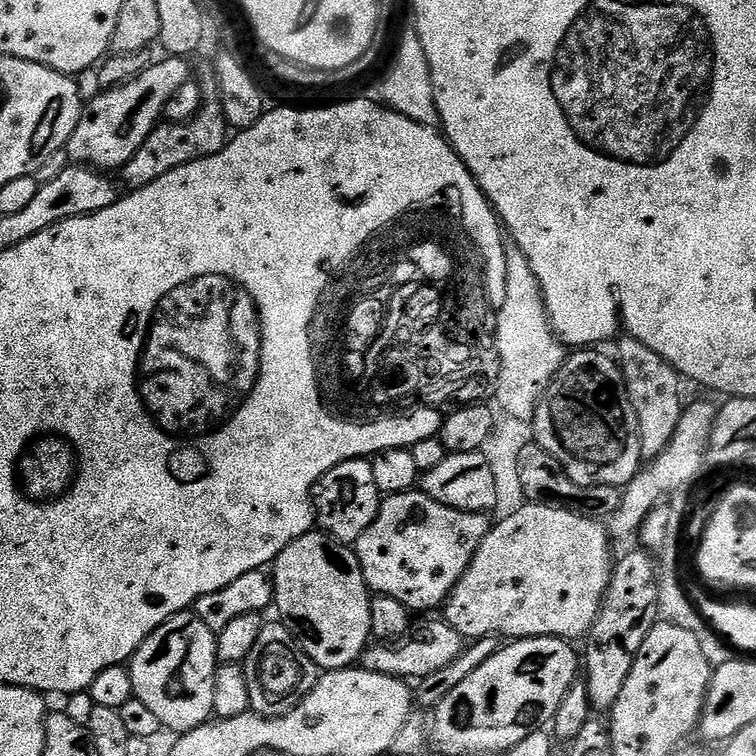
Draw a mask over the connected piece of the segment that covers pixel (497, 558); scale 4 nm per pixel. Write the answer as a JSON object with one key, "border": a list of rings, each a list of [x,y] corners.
{"border":[[[524,502],[521,505],[521,508],[517,512],[510,513],[505,520],[499,521],[497,519],[493,523],[492,529],[489,530],[482,542],[482,546],[478,546],[478,550],[474,554],[474,558],[470,562],[466,574],[462,574],[458,586],[454,586],[454,590],[448,595],[448,602],[442,609],[442,618],[450,626],[454,626],[454,630],[458,630],[458,634],[463,636],[465,641],[468,642],[478,641],[483,636],[494,636],[497,638],[556,636],[558,639],[576,642],[579,636],[580,639],[587,637],[588,631],[594,626],[594,622],[600,613],[600,608],[604,604],[604,595],[608,593],[608,583],[612,580],[612,573],[614,571],[612,546],[614,544],[610,539],[609,530],[599,519],[587,514],[581,514],[579,516],[576,513],[579,511],[573,510],[568,506],[557,506],[551,502]]]}

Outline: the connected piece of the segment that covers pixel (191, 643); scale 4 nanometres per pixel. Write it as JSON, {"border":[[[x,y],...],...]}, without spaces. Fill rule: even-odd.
{"border":[[[185,610],[179,612],[177,616],[171,616],[170,619],[165,622],[162,626],[158,626],[154,629],[151,634],[142,642],[142,646],[138,651],[134,653],[130,661],[130,671],[132,674],[132,681],[134,682],[134,696],[135,699],[146,702],[146,707],[152,711],[152,713],[158,717],[158,722],[165,729],[168,728],[175,734],[183,734],[194,730],[198,726],[207,724],[209,720],[213,719],[214,716],[214,674],[218,667],[218,661],[216,659],[216,638],[217,633],[210,630],[210,626],[206,626],[206,622],[202,622],[202,618],[198,618],[195,611]]]}

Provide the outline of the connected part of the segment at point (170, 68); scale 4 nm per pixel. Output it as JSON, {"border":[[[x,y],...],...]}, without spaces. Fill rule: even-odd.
{"border":[[[168,56],[150,66],[146,74],[138,74],[138,78],[117,88],[105,88],[87,101],[81,107],[78,126],[74,126],[74,134],[70,134],[66,145],[71,163],[97,170],[123,169],[124,164],[138,154],[142,142],[146,142],[161,123],[164,107],[166,102],[170,102],[174,90],[189,80],[188,63],[183,56]]]}

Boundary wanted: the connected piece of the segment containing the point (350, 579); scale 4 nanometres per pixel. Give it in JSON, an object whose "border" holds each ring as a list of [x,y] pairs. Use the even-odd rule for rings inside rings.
{"border":[[[313,530],[302,538],[295,539],[294,542],[286,546],[286,550],[282,550],[282,554],[278,556],[276,561],[272,564],[272,585],[273,585],[273,601],[276,610],[279,610],[281,621],[287,624],[288,628],[295,633],[297,640],[306,650],[306,654],[310,655],[311,661],[316,664],[317,669],[321,671],[336,671],[338,669],[344,669],[353,667],[364,655],[364,651],[369,647],[372,638],[372,627],[370,626],[370,606],[371,591],[368,584],[365,582],[365,575],[362,574],[361,564],[357,560],[355,551],[345,543],[341,541],[333,540],[327,533]]]}

